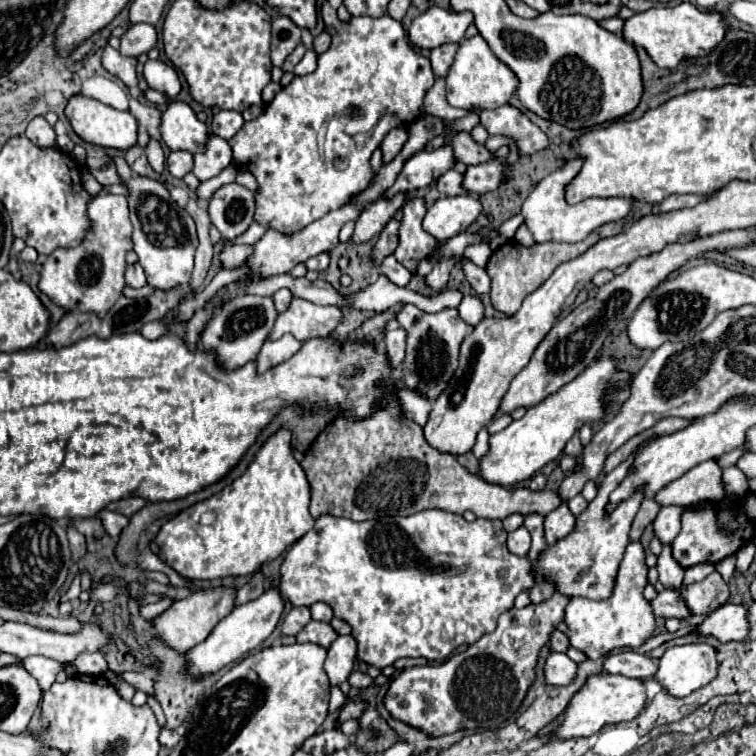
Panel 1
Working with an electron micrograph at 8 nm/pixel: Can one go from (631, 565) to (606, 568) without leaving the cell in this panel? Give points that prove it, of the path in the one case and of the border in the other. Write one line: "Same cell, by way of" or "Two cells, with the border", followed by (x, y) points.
Two cells, with the border (572, 598), (581, 596), (585, 599), (604, 601), (611, 597), (621, 561), (630, 541)

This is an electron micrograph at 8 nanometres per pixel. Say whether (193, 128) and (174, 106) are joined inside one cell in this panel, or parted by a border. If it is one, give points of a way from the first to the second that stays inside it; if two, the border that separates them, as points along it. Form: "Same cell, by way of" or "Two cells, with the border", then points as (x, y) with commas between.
Same cell, by way of (183, 120)

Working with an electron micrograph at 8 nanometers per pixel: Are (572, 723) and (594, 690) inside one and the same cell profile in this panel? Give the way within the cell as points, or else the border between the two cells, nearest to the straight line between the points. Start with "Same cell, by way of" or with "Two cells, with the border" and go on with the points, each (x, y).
Same cell, by way of (587, 707)

